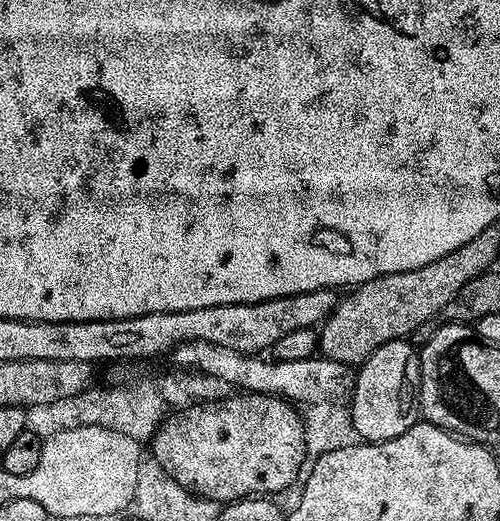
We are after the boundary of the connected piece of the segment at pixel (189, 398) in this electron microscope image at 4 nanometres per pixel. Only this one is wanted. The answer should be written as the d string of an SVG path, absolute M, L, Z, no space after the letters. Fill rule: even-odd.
M186 372L174 379L180 388L174 388L174 392L178 394L174 394L170 400L156 396L158 394L156 390L160 388L158 388L157 381L156 388L154 388L154 380L146 380L132 388L108 390L96 386L72 398L60 399L44 407L28 408L26 410L27 425L43 438L62 432L64 429L78 428L80 425L100 425L106 429L116 430L120 434L128 434L136 441L146 442L158 431L158 427L154 425L154 420L156 420L154 416L164 408L164 402L172 402L176 405L176 411L181 411L183 408L190 408L196 404L211 404L213 401L225 400L236 394L236 389L230 382L223 382L220 378L213 378L211 375ZM132 420L136 420L136 426L140 426L138 430L132 430L132 424L134 424ZM144 420L148 420L148 426L144 426Z

